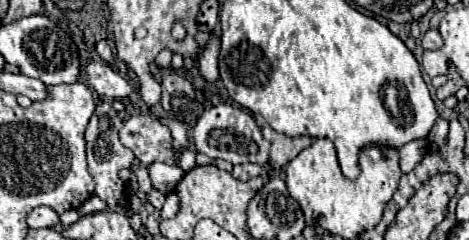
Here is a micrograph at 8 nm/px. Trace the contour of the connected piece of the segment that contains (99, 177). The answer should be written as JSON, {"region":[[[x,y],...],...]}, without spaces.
{"region":[[[102,100],[102,102],[96,106],[96,110],[94,110],[94,114],[92,114],[90,122],[88,122],[88,128],[86,128],[88,170],[90,170],[90,174],[92,174],[94,182],[96,182],[96,192],[94,192],[94,194],[96,194],[100,200],[104,200],[110,210],[114,210],[114,208],[122,202],[124,190],[126,190],[126,184],[118,178],[118,170],[124,168],[124,166],[132,166],[132,162],[134,162],[134,154],[132,154],[132,152],[120,142],[120,138],[118,138],[120,128],[122,128],[122,120],[120,120],[118,114],[112,110],[112,106],[110,106],[108,100]]]}

